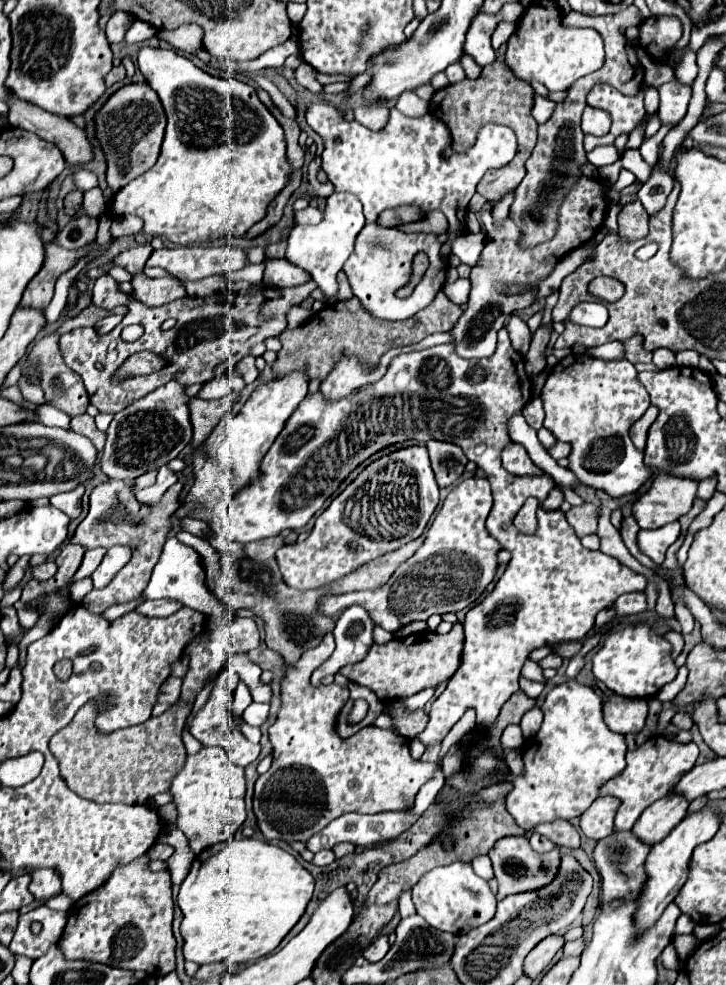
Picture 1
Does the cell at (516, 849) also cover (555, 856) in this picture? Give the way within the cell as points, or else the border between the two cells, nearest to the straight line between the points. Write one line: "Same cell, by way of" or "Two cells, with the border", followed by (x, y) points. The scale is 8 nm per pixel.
Same cell, by way of (541, 856)

